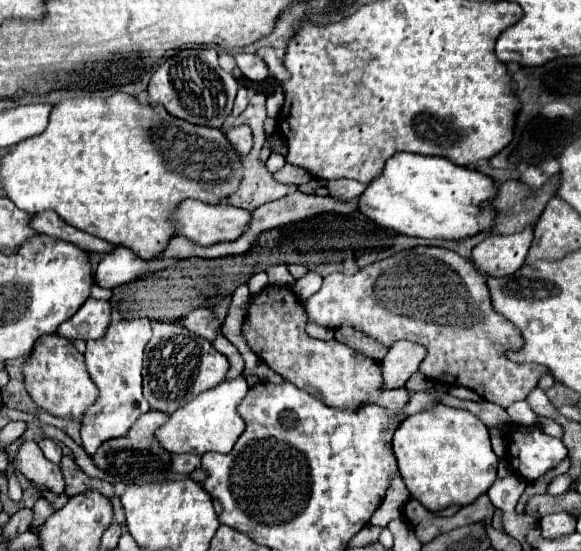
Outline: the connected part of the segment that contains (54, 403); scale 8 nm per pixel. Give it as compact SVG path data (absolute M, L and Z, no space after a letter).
M53 333L53 337L43 337L33 347L33 353L23 363L23 381L37 407L61 419L81 421L85 409L97 399L97 387L85 369L83 355L73 347L69 339L63 339L57 333Z

